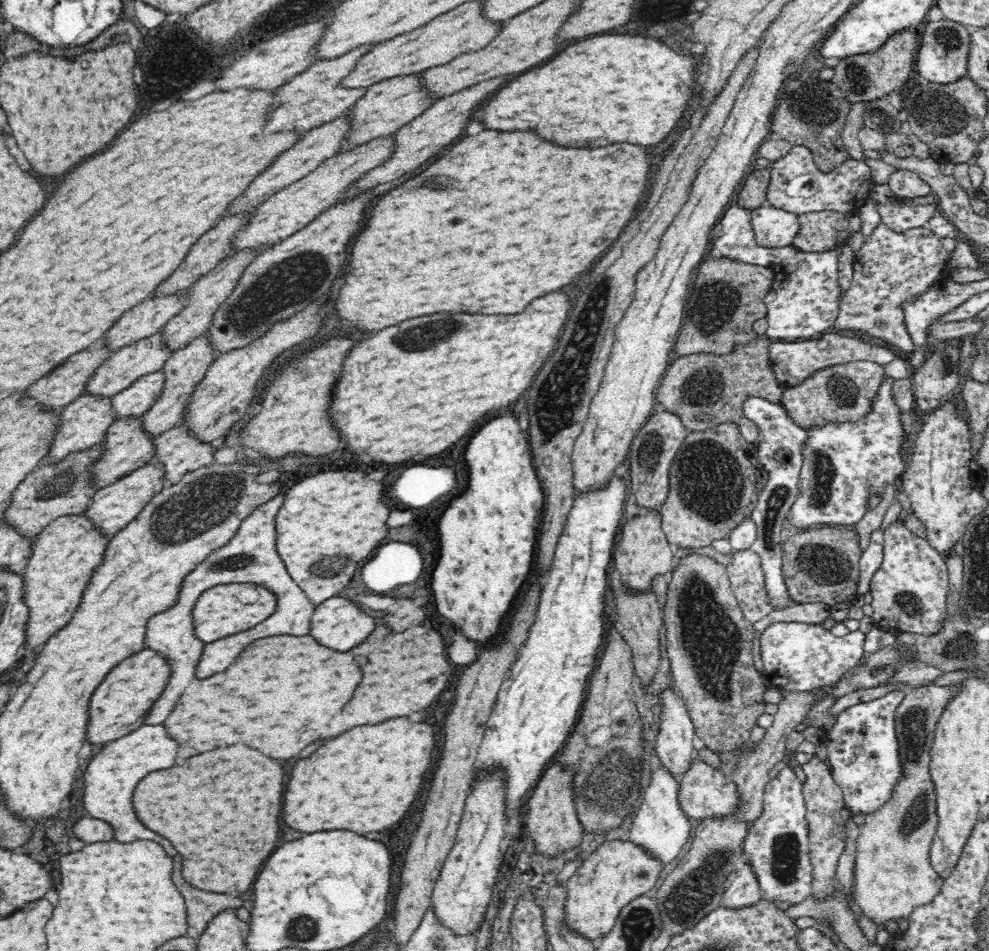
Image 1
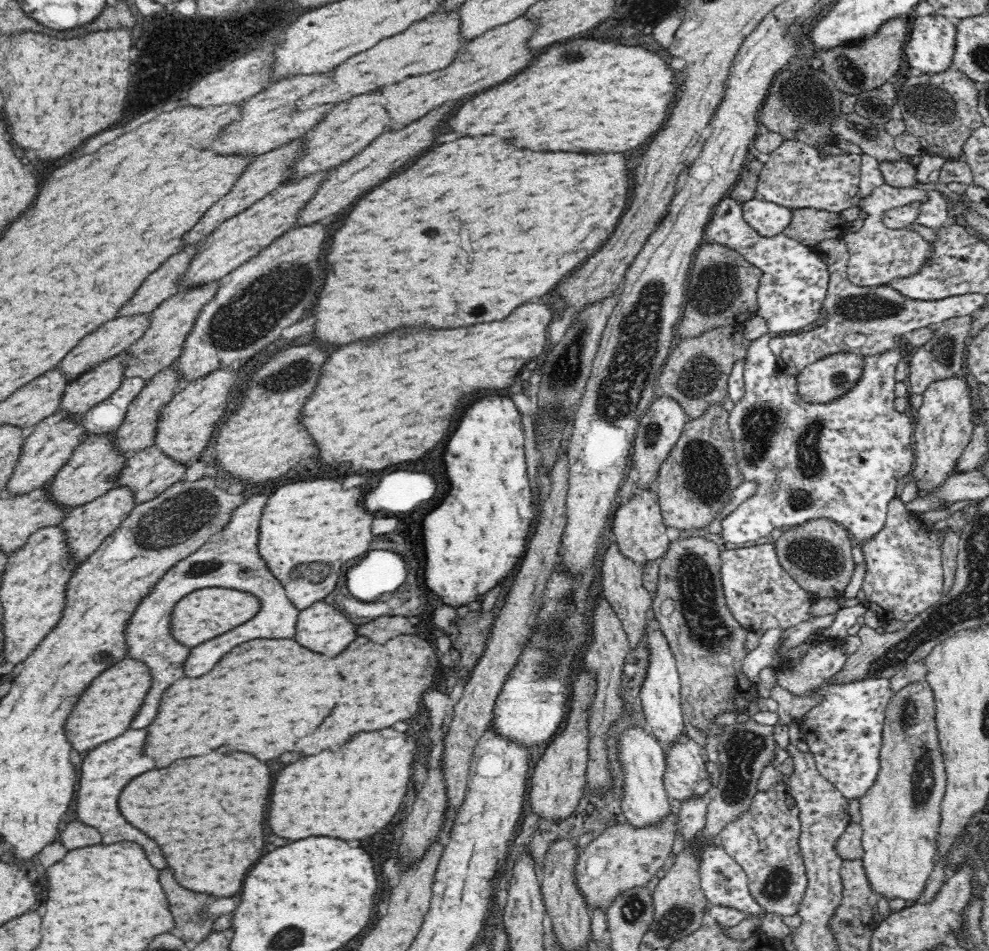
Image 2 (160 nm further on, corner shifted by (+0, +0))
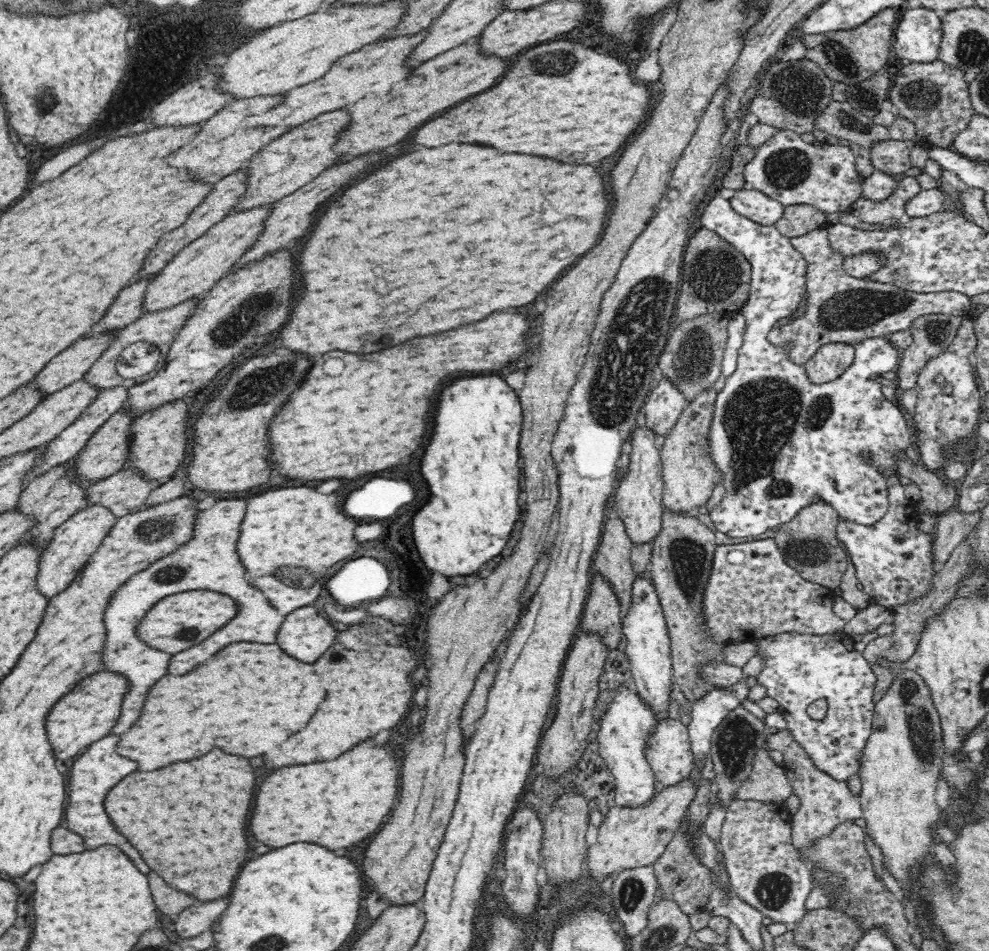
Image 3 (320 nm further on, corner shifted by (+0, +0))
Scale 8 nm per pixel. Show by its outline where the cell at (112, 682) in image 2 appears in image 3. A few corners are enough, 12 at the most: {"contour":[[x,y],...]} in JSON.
{"contour":[[98,672],[46,718],[56,760],[80,754],[120,716],[128,680]]}

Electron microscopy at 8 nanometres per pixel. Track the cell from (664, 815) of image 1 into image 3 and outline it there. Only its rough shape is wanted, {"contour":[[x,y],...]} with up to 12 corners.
{"contour":[[620,685],[598,722],[616,806],[638,807],[657,778],[644,757],[658,713]]}

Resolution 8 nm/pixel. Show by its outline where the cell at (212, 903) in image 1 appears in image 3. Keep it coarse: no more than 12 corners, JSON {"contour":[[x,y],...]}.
{"contour":[[154,872],[148,874],[156,908],[172,920],[194,898],[170,888]]}

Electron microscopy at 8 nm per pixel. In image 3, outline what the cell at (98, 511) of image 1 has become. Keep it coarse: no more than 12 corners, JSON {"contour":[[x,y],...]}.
{"contour":[[87,506],[57,526],[36,589],[64,592],[117,518]]}

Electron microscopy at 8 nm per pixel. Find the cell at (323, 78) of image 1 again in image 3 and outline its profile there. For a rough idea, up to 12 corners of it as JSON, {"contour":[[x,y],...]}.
{"contour":[[282,95],[232,102],[206,120],[176,156],[208,184],[242,168],[282,127],[248,128],[244,118]]}

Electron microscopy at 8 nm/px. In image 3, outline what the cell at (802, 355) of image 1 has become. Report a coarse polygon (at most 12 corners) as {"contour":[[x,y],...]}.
{"contour":[[826,227],[789,240],[806,261],[799,314],[768,340],[804,365],[854,346],[960,314],[969,296],[915,293],[849,276]]}

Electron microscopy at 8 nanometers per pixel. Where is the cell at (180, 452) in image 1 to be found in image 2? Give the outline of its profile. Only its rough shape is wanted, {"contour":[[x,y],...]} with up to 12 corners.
{"contour":[[156,445],[128,454],[114,487],[134,504],[160,496],[186,468]]}

